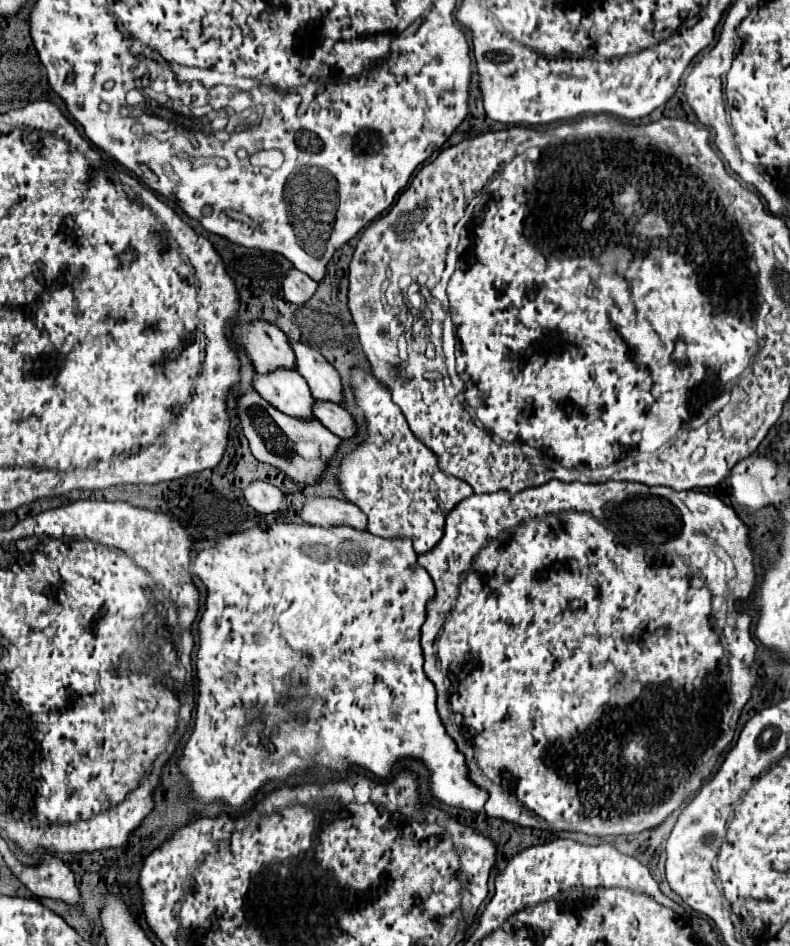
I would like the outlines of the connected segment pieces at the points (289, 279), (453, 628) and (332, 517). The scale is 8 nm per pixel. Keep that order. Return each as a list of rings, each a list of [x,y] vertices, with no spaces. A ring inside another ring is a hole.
[[[291,270],[283,280],[285,298],[293,304],[305,304],[317,290],[317,282],[313,282],[307,274],[301,274],[299,270]]]
[[[549,480],[549,482],[547,482],[547,484],[543,484],[543,486],[535,486],[535,488],[529,488],[529,490],[523,490],[523,492],[521,492],[521,494],[473,494],[473,496],[469,496],[469,498],[467,498],[467,500],[463,500],[463,502],[459,502],[459,504],[457,504],[457,506],[455,506],[455,508],[453,508],[453,510],[451,510],[451,512],[449,512],[449,516],[447,516],[447,524],[445,524],[445,534],[443,534],[443,538],[441,538],[441,540],[439,540],[439,544],[437,544],[437,546],[435,546],[435,548],[433,548],[433,550],[431,550],[431,552],[427,552],[427,554],[421,554],[421,556],[419,556],[419,560],[417,560],[417,564],[419,564],[419,566],[423,566],[423,568],[425,568],[425,570],[427,570],[427,572],[429,572],[429,576],[431,576],[431,578],[433,578],[433,582],[435,582],[435,588],[437,588],[437,594],[435,594],[435,598],[433,598],[433,602],[429,602],[429,608],[427,608],[427,620],[425,620],[425,624],[423,624],[423,628],[421,628],[421,646],[423,646],[423,650],[435,650],[435,646],[439,646],[439,658],[441,658],[441,666],[435,666],[435,682],[433,682],[433,684],[435,684],[435,688],[437,688],[437,698],[449,698],[449,694],[451,694],[451,692],[453,692],[453,682],[449,682],[449,678],[447,678],[447,676],[443,676],[443,672],[457,672],[457,674],[455,674],[455,676],[457,676],[457,680],[459,680],[459,682],[457,682],[457,686],[455,686],[455,692],[453,692],[453,694],[451,694],[451,698],[449,698],[449,708],[451,708],[451,712],[453,712],[453,722],[455,722],[455,724],[457,724],[457,726],[459,726],[459,728],[461,728],[461,726],[463,726],[463,728],[461,728],[461,732],[463,732],[463,730],[465,730],[465,734],[463,734],[463,736],[465,736],[465,738],[467,738],[467,740],[469,740],[469,738],[471,738],[471,742],[473,742],[473,750],[475,750],[475,760],[477,760],[477,764],[479,764],[479,768],[481,768],[481,772],[483,772],[483,776],[485,776],[485,782],[479,782],[479,786],[481,786],[481,788],[485,788],[485,790],[487,790],[487,792],[489,792],[489,800],[487,800],[487,804],[485,804],[485,806],[497,806],[497,810],[515,810],[515,814],[519,814],[519,812],[521,812],[521,810],[525,810],[525,814],[533,814],[533,828],[541,828],[541,830],[551,830],[551,828],[553,828],[553,824],[555,824],[555,830],[573,830],[573,832],[583,832],[583,834],[591,834],[591,836],[609,836],[609,834],[613,834],[613,836],[619,836],[619,834],[639,834],[639,832],[643,832],[643,830],[649,830],[649,828],[655,828],[655,826],[659,826],[659,824],[661,824],[661,822],[663,822],[663,820],[665,820],[665,818],[667,818],[667,816],[669,816],[669,814],[671,814],[671,812],[673,812],[673,810],[675,810],[675,808],[679,808],[679,806],[681,806],[681,804],[683,804],[683,802],[685,802],[685,800],[687,800],[687,798],[689,798],[689,796],[691,796],[691,794],[695,794],[695,790],[699,790],[699,786],[701,786],[701,784],[703,784],[703,780],[707,780],[707,778],[709,778],[709,774],[711,774],[711,770],[713,770],[713,766],[715,766],[715,764],[717,764],[717,760],[719,760],[719,756],[721,756],[721,752],[723,752],[723,750],[725,750],[725,748],[727,748],[727,746],[729,746],[729,742],[731,742],[731,740],[733,740],[733,736],[735,736],[735,728],[737,728],[737,720],[739,720],[739,714],[741,714],[741,710],[743,710],[743,706],[745,706],[745,702],[747,702],[747,700],[749,700],[749,694],[751,694],[751,692],[749,692],[749,690],[751,690],[751,686],[753,686],[753,684],[755,684],[755,680],[753,680],[753,678],[751,678],[751,674],[749,674],[749,666],[751,666],[751,664],[753,664],[753,658],[755,658],[755,644],[753,644],[753,640],[751,640],[751,632],[749,632],[749,624],[751,624],[751,618],[749,618],[749,614],[747,614],[747,612],[739,612],[739,609],[736,609],[736,608],[737,608],[737,606],[736,606],[736,602],[739,602],[739,600],[749,600],[749,599],[750,599],[750,597],[751,597],[751,596],[752,596],[752,594],[753,594],[753,590],[754,590],[754,589],[753,589],[753,584],[755,584],[755,566],[753,566],[753,548],[751,548],[751,546],[749,546],[749,528],[747,528],[747,526],[745,526],[745,524],[743,524],[743,522],[741,522],[741,520],[739,520],[739,516],[737,516],[737,514],[735,514],[735,510],[733,510],[733,508],[729,508],[729,506],[725,506],[725,504],[723,504],[723,502],[721,502],[721,500],[719,500],[719,498],[715,498],[715,496],[709,496],[709,494],[703,494],[703,492],[695,492],[695,490],[687,490],[687,492],[677,492],[677,490],[673,490],[673,488],[665,488],[665,486],[653,486],[653,488],[649,488],[649,486],[645,486],[645,484],[639,484],[639,482],[615,482],[615,480],[609,480],[609,482],[605,482],[605,484],[583,484],[583,482],[557,482],[557,480]],[[625,540],[647,540],[647,542],[651,542],[651,544],[655,544],[655,546],[663,546],[663,548],[669,548],[669,550],[673,550],[673,552],[677,552],[677,554],[679,554],[679,556],[681,556],[681,558],[683,558],[683,560],[685,560],[685,562],[681,562],[681,558],[677,558],[677,554],[669,554],[669,550],[653,550],[653,546],[635,546],[635,542],[625,542]],[[729,566],[735,566],[735,570],[733,570],[733,572],[731,572],[731,570],[729,570]],[[505,772],[507,772],[507,774],[511,774],[511,776],[513,776],[513,780],[511,780],[511,778],[509,778],[509,776],[507,776],[507,778],[503,778],[503,774],[505,774]]]
[[[307,498],[301,518],[313,526],[353,526],[355,530],[367,530],[367,516],[351,502],[337,498]]]

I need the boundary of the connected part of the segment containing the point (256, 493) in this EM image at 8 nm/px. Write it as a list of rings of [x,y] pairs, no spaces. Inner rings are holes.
[[[267,482],[249,484],[245,488],[245,500],[251,508],[255,508],[261,514],[277,514],[289,510],[285,494]]]

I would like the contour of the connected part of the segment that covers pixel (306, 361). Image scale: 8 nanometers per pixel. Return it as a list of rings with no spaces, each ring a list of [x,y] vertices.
[[[293,342],[291,346],[297,356],[297,372],[307,380],[311,394],[317,400],[327,400],[341,404],[343,402],[343,384],[339,372],[313,348]]]

